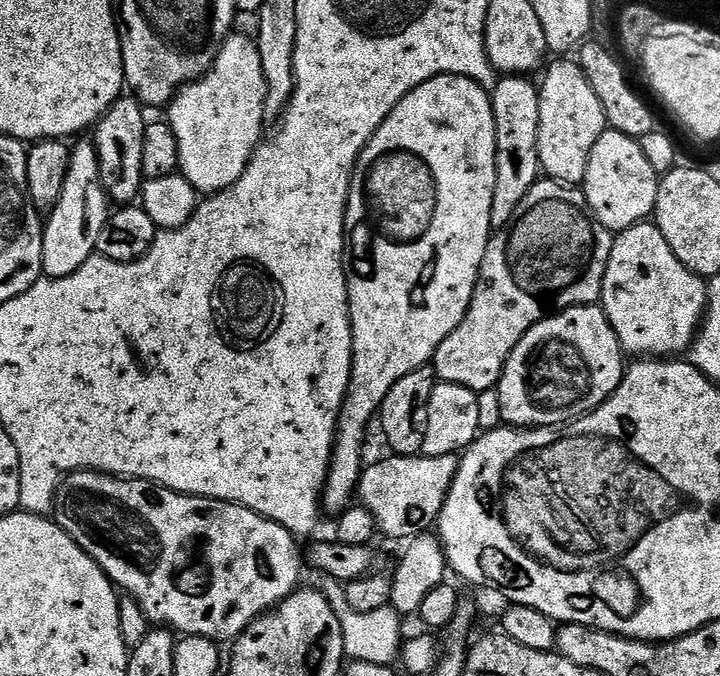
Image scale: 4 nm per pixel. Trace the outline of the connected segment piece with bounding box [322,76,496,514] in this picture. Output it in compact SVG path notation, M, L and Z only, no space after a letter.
M435 76L422 82L378 126L374 138L356 163L356 172L352 175L352 185L348 195L346 210L347 239L350 241L350 259L348 269L348 301L350 302L350 322L352 323L352 381L348 387L348 395L344 397L344 405L340 407L340 419L336 425L336 445L332 448L332 464L328 467L328 481L324 484L322 508L325 513L339 514L353 503L360 487L360 474L365 467L364 435L368 432L368 423L373 423L374 417L380 411L380 404L390 394L390 386L398 382L398 378L406 378L414 370L425 367L435 357L438 346L464 320L466 310L472 301L472 295L478 282L478 274L482 262L486 258L488 241L494 235L490 206L494 202L494 178L496 177L496 123L492 113L492 97L489 89L483 88L476 81L465 76Z

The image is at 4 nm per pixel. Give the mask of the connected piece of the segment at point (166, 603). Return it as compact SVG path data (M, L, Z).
M79 472L67 473L60 481L60 490L56 494L54 505L54 516L60 527L67 530L70 538L98 562L100 569L107 574L108 579L116 585L121 593L133 596L142 606L142 610L148 615L153 625L163 626L173 633L185 636L205 636L217 642L235 641L236 637L253 624L258 616L281 604L291 592L301 587L300 581L300 560L302 564L302 552L296 549L297 537L287 532L278 522L267 520L254 510L243 508L240 504L231 504L228 500L211 500L205 496L187 496L185 492L175 492L164 488L152 480L133 480L123 476L110 476L107 472Z

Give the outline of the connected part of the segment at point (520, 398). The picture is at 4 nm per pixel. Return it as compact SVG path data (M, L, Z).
M586 304L579 308L566 308L535 324L522 342L514 346L498 385L502 421L517 428L555 429L567 425L607 402L618 390L625 371L624 347L618 342L603 307Z

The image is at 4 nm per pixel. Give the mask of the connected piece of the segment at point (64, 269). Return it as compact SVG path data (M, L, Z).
M91 139L83 140L72 148L66 186L62 186L62 198L58 198L58 206L54 206L44 224L42 266L44 276L49 280L74 274L94 255L98 234L102 234L102 226L106 226L110 215L110 201L100 177L96 145Z

